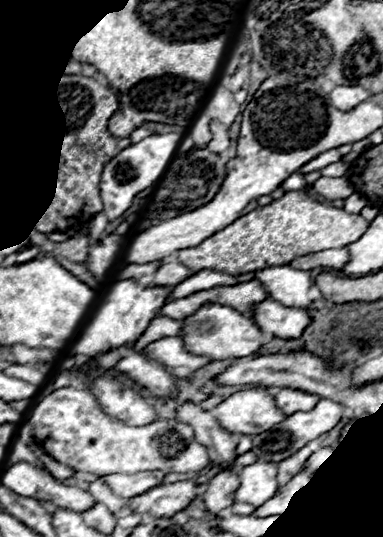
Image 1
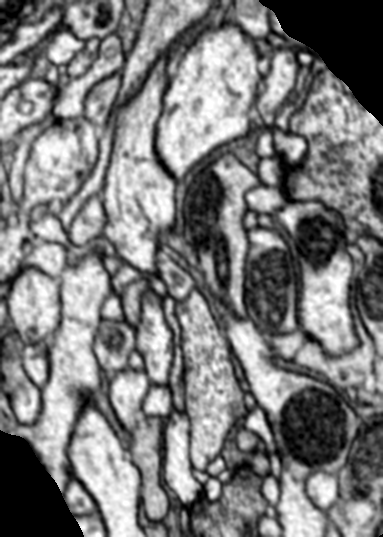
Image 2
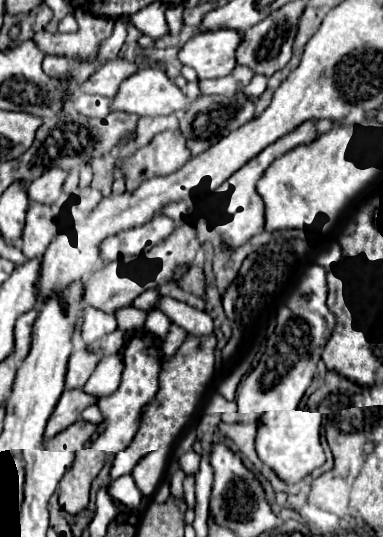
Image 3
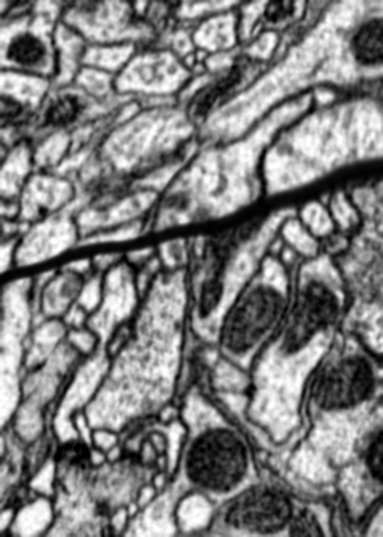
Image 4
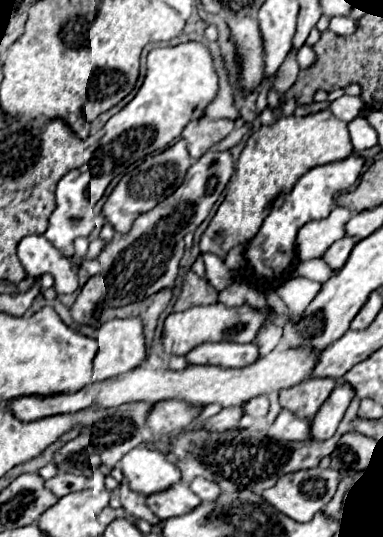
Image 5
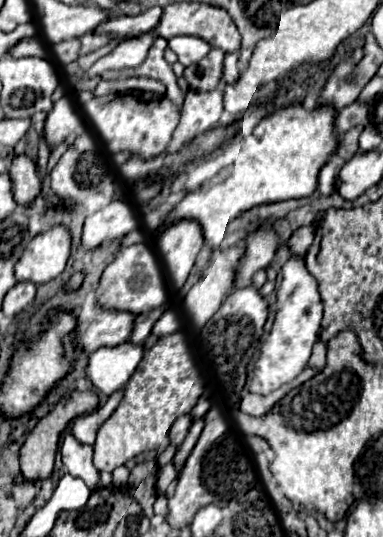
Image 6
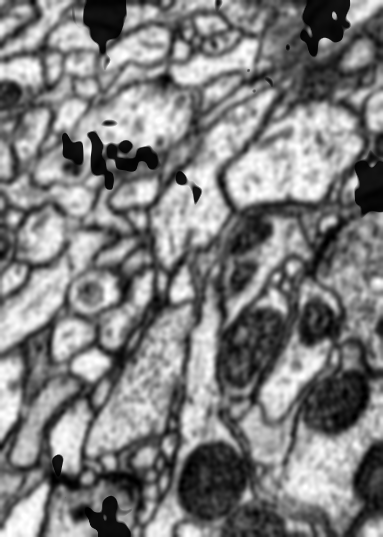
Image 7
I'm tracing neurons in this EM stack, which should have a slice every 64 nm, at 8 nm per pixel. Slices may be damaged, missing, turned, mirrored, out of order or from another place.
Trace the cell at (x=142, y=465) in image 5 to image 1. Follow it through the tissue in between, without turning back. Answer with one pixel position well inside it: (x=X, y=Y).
(x=25, y=479)

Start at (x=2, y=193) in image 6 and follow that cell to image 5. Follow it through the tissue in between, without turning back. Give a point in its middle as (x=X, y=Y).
(x=382, y=377)

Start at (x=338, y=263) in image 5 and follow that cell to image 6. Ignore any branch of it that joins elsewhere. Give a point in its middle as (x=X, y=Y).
(x=133, y=282)

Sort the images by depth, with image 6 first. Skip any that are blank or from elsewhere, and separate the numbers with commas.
6, 1, 7, 2, 4, 3, 5

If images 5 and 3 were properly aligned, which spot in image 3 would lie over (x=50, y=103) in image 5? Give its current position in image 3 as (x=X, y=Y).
(x=379, y=399)

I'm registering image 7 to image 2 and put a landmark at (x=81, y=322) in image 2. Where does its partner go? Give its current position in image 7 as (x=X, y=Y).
(x=72, y=265)

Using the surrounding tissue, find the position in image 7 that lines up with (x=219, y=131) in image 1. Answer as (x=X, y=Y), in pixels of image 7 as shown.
(x=253, y=425)

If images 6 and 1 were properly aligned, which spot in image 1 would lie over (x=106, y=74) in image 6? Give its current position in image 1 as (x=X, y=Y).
(x=51, y=485)

